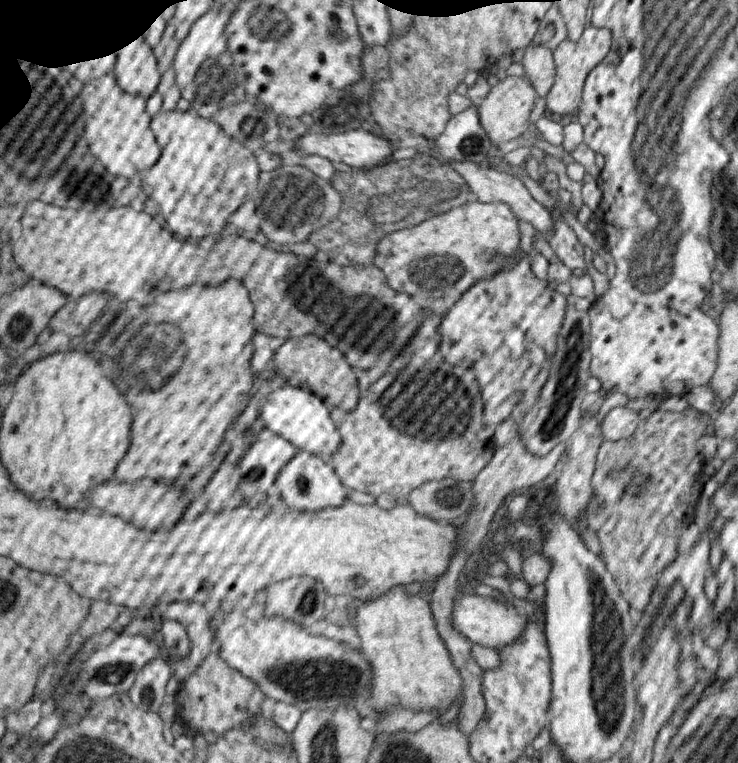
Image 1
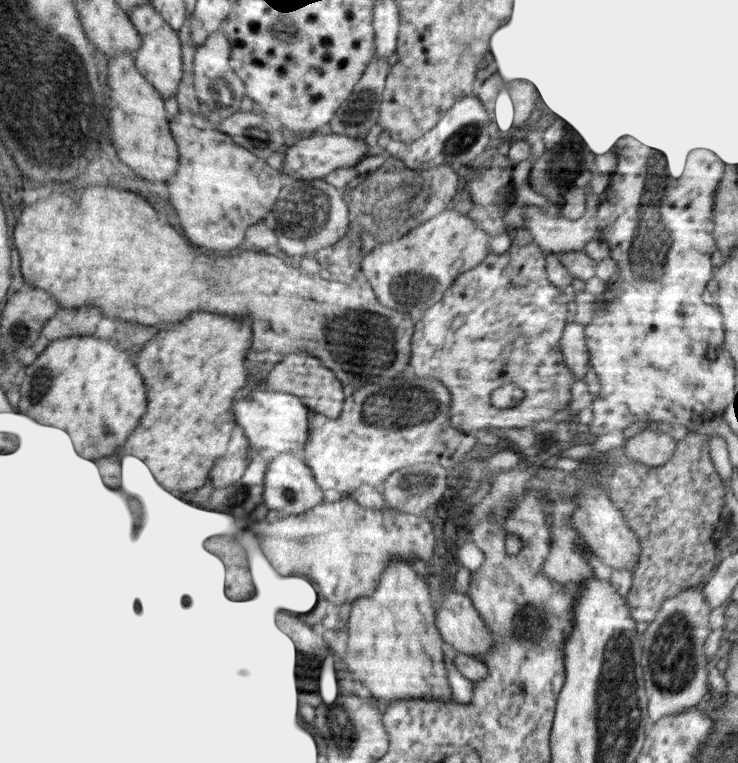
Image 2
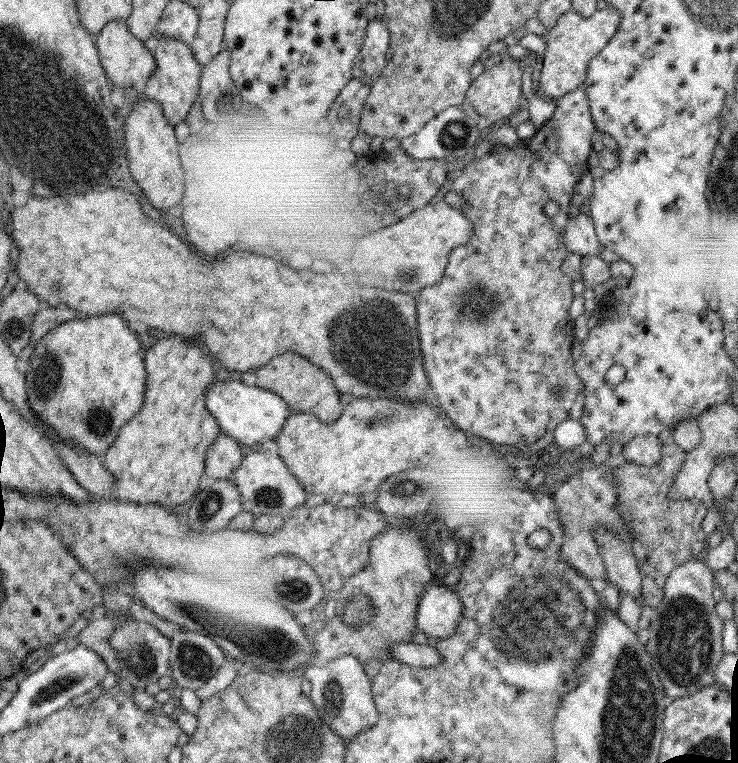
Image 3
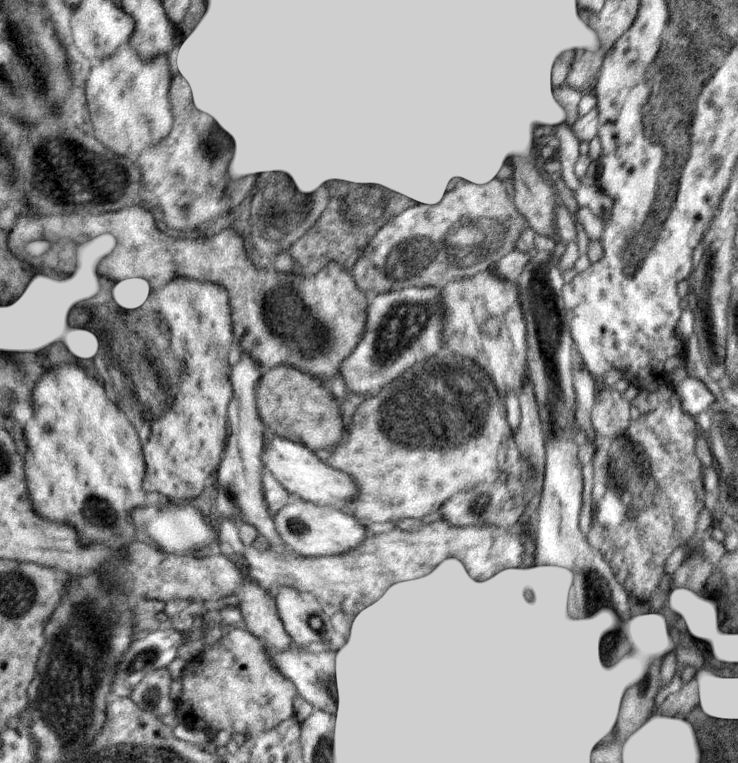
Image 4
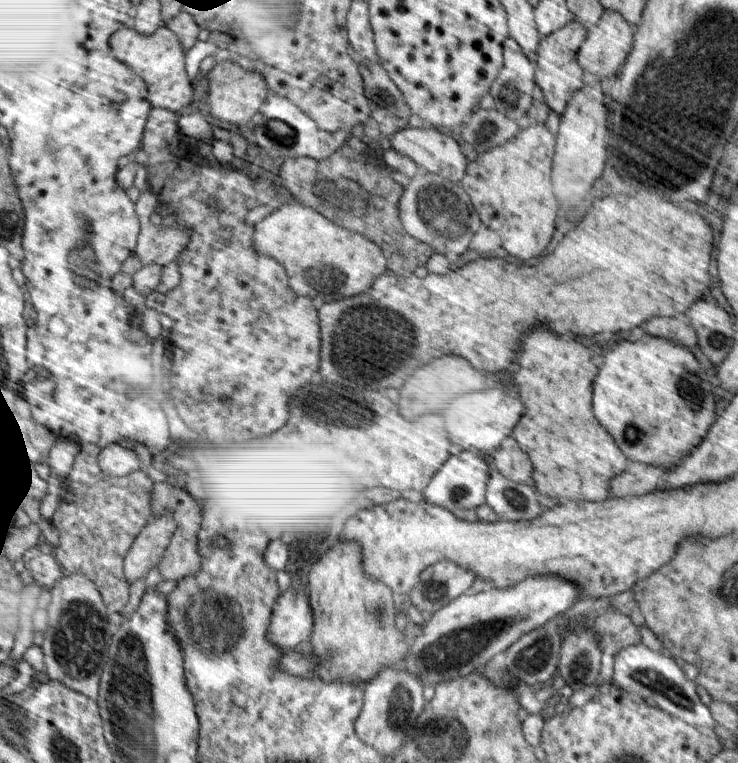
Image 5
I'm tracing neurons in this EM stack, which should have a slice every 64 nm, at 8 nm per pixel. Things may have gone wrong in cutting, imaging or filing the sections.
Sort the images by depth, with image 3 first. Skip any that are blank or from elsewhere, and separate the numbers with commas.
3, 5, 2, 1, 4

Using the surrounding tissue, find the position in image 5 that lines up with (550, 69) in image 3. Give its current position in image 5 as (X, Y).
(183, 80)

